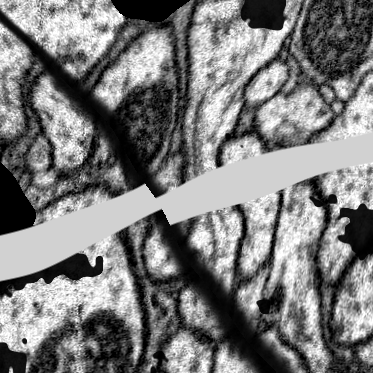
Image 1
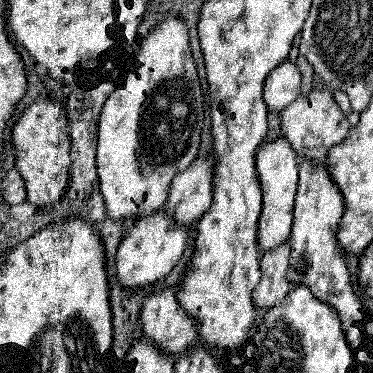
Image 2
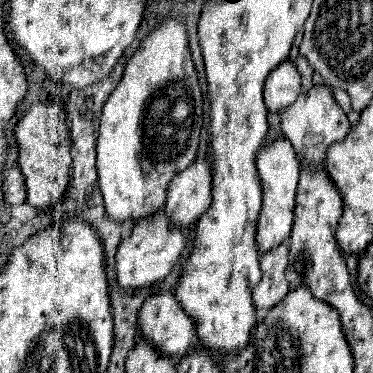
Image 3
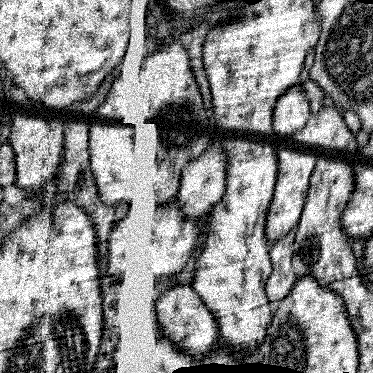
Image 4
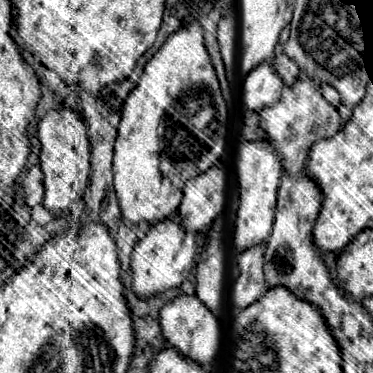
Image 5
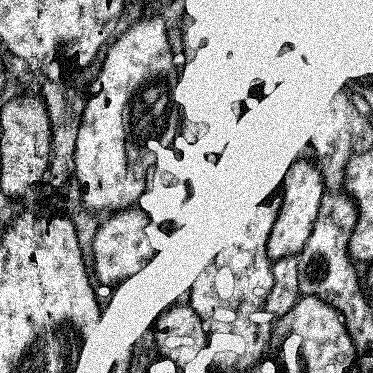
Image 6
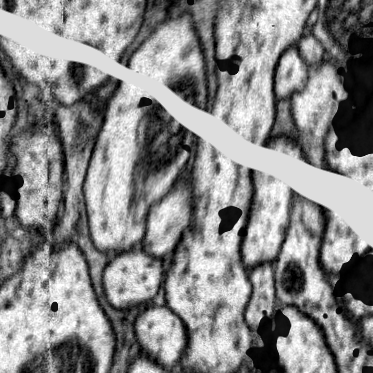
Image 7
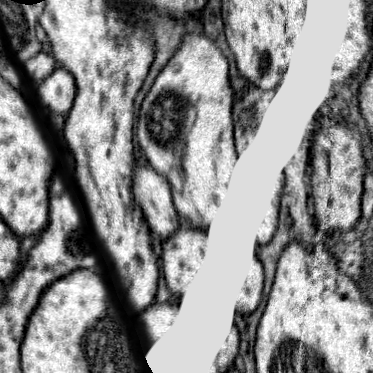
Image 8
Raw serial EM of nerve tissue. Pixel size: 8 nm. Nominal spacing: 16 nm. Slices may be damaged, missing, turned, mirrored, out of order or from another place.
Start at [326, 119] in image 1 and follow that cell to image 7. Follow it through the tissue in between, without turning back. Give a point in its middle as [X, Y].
[324, 104]

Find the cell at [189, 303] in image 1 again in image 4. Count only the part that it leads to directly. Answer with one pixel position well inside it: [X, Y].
[186, 319]

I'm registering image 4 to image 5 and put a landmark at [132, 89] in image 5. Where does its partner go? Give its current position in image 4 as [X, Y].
[99, 106]

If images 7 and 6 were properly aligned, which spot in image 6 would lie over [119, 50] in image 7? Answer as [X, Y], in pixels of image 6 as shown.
[97, 43]

